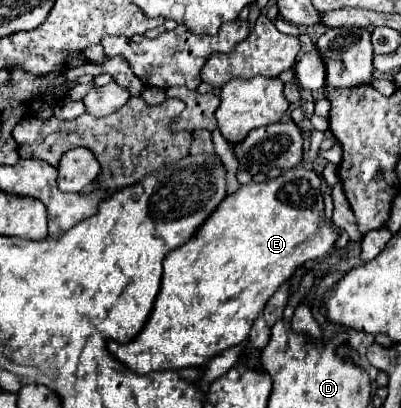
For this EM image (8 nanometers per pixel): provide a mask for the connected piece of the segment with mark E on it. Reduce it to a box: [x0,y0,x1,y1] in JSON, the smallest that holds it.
[107,166,339,374]

